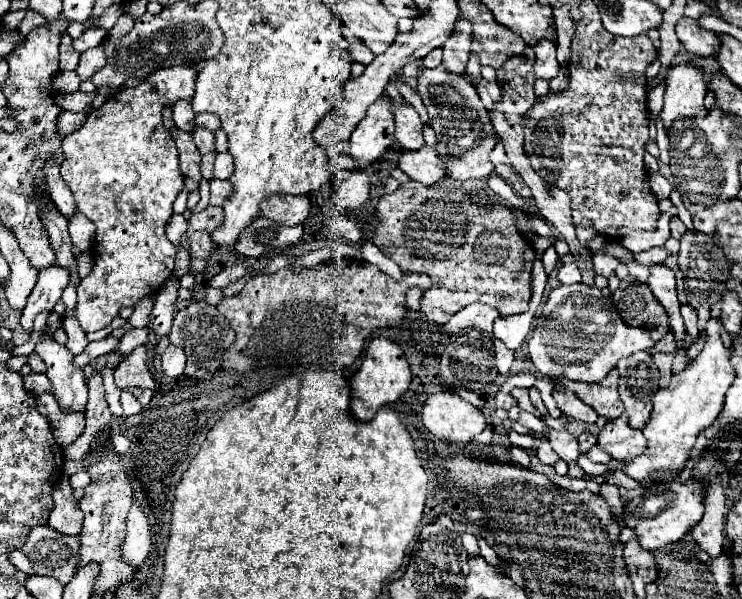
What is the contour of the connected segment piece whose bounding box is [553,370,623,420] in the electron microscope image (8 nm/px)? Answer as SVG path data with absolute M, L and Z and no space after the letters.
M611 370L609 376L603 380L603 384L587 384L587 382L573 382L565 376L553 378L553 382L565 384L571 392L577 394L579 400L583 400L587 406L591 406L599 416L605 416L607 420L615 420L623 414L623 402L617 394L617 370Z

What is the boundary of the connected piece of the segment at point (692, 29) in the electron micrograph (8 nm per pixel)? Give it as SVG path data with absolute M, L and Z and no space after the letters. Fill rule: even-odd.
M691 18L679 20L677 36L687 52L701 56L701 58L715 56L721 48L721 38L713 32L707 32L705 28L701 28L701 24L697 20L691 20Z

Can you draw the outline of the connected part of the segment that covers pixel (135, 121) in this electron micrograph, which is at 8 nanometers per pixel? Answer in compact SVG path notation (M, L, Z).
M173 66L147 76L135 88L123 88L119 94L93 110L87 122L65 136L63 152L67 156L61 166L61 176L75 196L77 210L95 224L93 258L95 266L89 276L77 286L75 318L85 332L95 332L113 322L121 308L135 306L143 296L155 294L173 272L177 248L165 236L165 224L171 218L173 202L183 188L185 176L179 170L179 156L173 134L163 124L163 106L173 106L178 100L191 101L195 92L197 70L191 66Z

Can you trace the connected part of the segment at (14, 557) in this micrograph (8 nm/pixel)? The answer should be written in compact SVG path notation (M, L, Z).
M13 550L13 552L9 554L9 560L11 560L13 566L17 566L17 568L19 568L21 572L25 572L27 576L35 574L35 572L33 572L33 566L31 566L31 562L29 562L29 558L27 558L21 550Z

